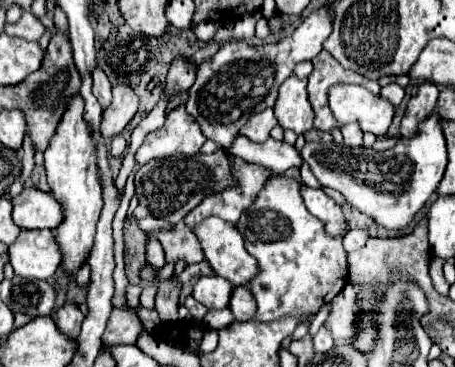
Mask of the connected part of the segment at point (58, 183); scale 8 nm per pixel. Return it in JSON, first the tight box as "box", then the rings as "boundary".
{"box":[44,96,102,276],"boundary":[[[80,96],[68,104],[68,112],[64,114],[64,120],[60,122],[60,128],[56,130],[56,138],[52,138],[52,144],[44,152],[44,168],[48,174],[48,184],[52,188],[54,200],[62,206],[64,220],[56,228],[56,244],[62,254],[62,268],[68,276],[76,274],[88,260],[94,236],[96,236],[96,224],[102,210],[102,192],[96,176],[96,166],[92,164],[92,138],[88,136],[88,126],[82,118],[84,102]]]}

